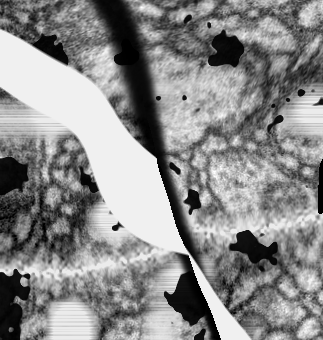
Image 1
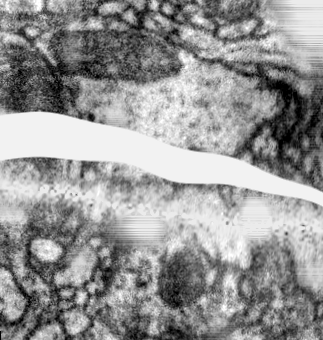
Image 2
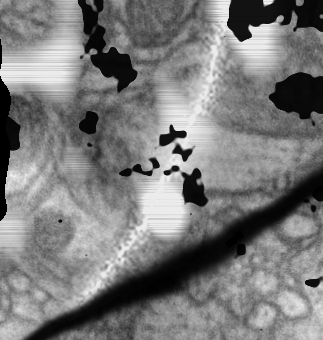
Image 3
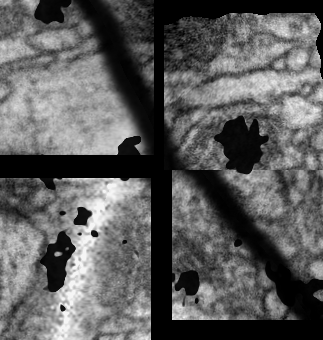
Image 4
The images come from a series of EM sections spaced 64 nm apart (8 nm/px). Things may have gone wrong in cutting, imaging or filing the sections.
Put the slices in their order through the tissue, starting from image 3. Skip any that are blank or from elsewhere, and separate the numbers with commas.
3, 2, 1, 4

